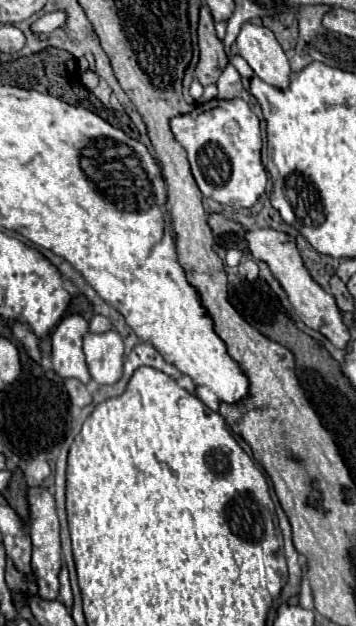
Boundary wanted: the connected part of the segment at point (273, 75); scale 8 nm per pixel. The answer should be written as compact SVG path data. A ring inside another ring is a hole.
M245 22L237 36L237 46L239 54L263 82L281 90L289 88L289 60L269 28Z

